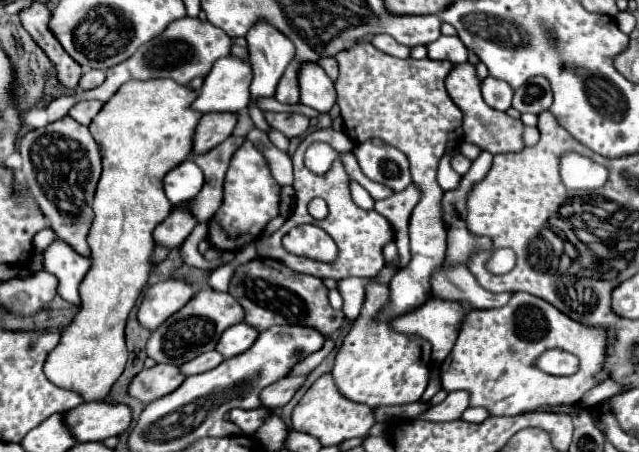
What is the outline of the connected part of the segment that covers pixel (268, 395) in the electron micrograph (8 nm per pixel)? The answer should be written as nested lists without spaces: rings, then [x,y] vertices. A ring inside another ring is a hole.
[[[286,376],[286,378],[274,382],[260,394],[264,406],[272,408],[272,410],[286,406],[292,400],[292,396],[298,392],[298,388],[304,384],[304,380],[306,380],[306,376]]]

